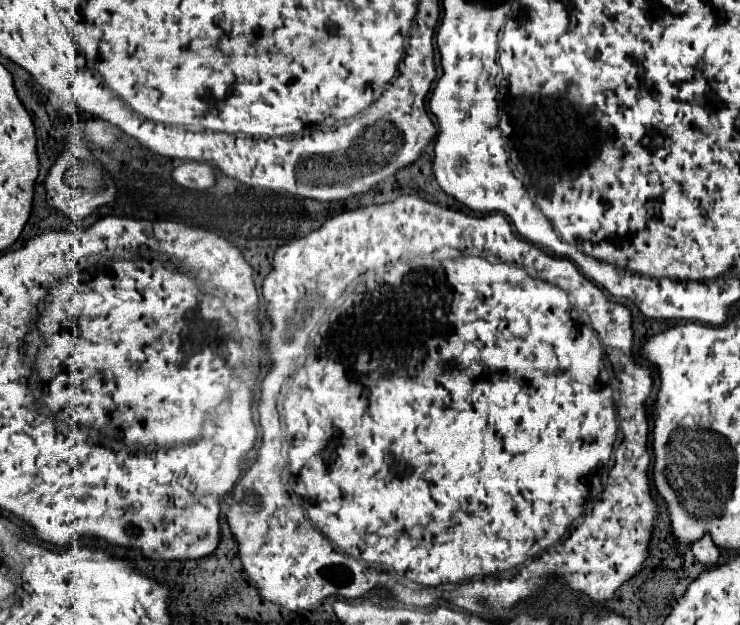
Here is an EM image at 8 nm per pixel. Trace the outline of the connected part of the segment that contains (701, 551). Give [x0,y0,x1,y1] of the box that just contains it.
[691,532,719,564]

